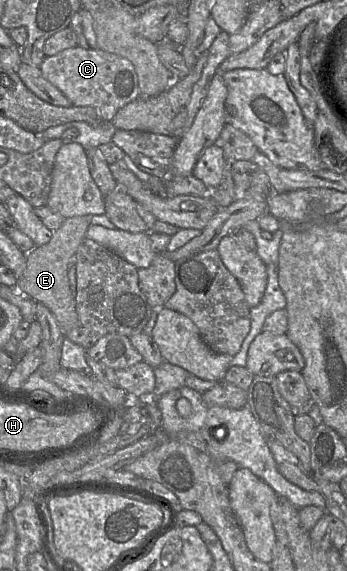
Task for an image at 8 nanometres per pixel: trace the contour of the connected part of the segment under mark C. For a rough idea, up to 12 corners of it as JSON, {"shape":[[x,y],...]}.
{"shape":[[78,45],[46,56],[43,77],[111,122],[140,96],[133,64]]}

